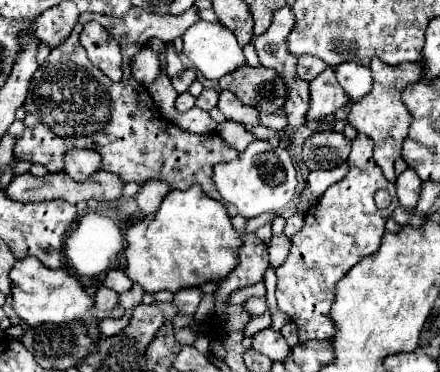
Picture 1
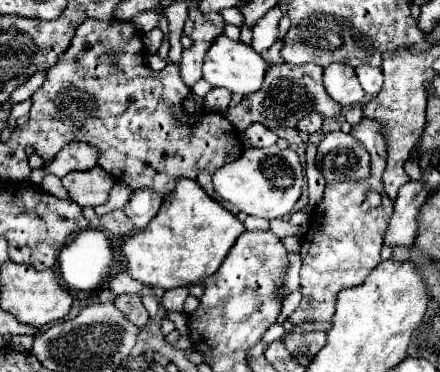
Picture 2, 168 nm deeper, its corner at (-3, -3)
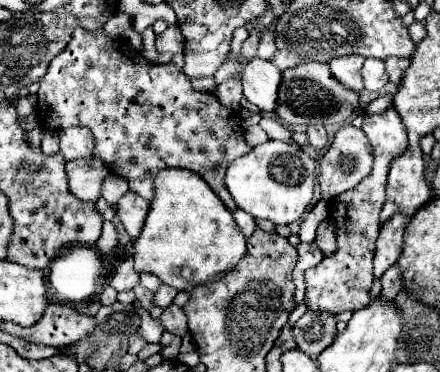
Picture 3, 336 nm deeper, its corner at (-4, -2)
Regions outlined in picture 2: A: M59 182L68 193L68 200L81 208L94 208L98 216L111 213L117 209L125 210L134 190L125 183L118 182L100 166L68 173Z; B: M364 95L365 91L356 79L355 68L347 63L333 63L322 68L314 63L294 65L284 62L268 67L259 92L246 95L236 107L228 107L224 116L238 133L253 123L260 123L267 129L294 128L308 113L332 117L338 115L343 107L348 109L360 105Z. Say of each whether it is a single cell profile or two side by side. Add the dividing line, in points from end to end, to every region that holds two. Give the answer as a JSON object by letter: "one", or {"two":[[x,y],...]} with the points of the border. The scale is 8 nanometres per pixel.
{"A":{"two":[[117,181],[110,188],[107,201],[103,204],[96,204],[93,207]]},"B":{"two":[[324,68],[322,75],[323,89],[332,100],[342,107]]}}

